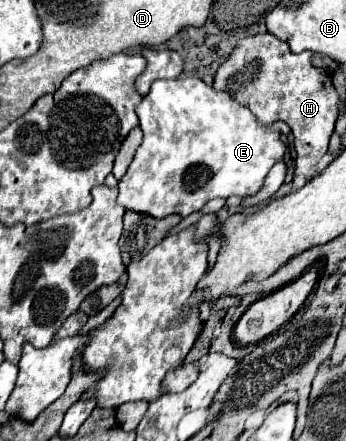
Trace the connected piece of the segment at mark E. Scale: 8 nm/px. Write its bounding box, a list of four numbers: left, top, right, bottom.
[118,77,284,219]

